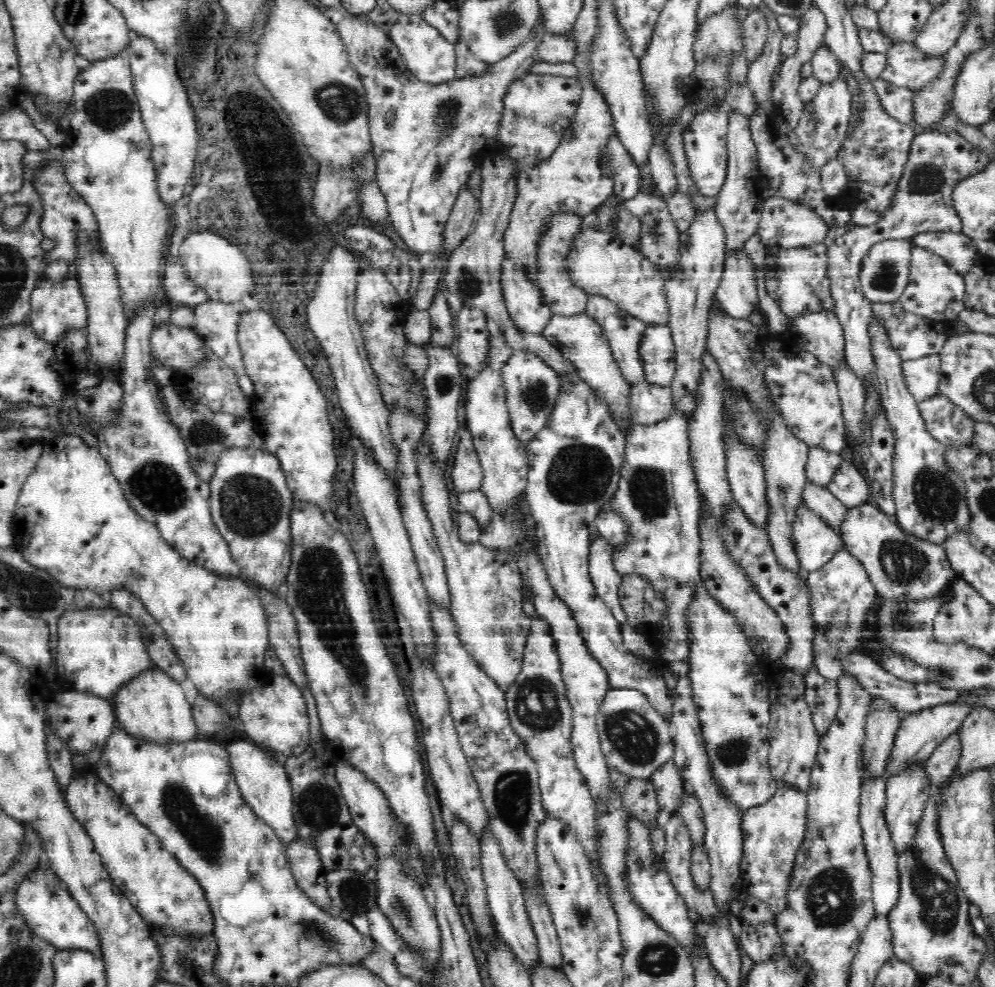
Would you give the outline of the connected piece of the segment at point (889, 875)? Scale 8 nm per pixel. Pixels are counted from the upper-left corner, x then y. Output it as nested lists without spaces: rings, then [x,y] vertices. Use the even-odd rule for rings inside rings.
[[[860,748],[859,766],[862,770],[862,788],[860,790],[859,821],[863,828],[863,841],[866,853],[870,858],[872,868],[871,890],[877,916],[887,916],[898,900],[901,892],[901,875],[897,860],[899,855],[893,848],[889,828],[885,821],[885,810],[887,807],[887,780],[884,776],[875,776],[867,770],[868,763],[863,758],[863,748]]]

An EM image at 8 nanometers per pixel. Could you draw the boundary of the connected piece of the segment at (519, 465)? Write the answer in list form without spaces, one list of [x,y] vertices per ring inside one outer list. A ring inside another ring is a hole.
[[[492,330],[491,355],[492,366],[480,374],[476,380],[467,381],[466,394],[466,428],[476,441],[479,461],[483,468],[483,483],[481,489],[486,493],[492,511],[504,511],[511,500],[524,493],[527,485],[529,464],[527,461],[527,445],[522,443],[512,429],[512,421],[505,402],[506,394],[502,387],[501,369],[512,349],[504,345],[502,333]],[[471,384],[471,385],[468,385]]]

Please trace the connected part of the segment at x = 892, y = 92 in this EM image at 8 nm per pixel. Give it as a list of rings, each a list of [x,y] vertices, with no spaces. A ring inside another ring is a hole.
[[[873,79],[874,95],[880,101],[880,108],[895,121],[903,125],[912,125],[914,118],[913,98],[915,90],[898,88],[880,79]]]

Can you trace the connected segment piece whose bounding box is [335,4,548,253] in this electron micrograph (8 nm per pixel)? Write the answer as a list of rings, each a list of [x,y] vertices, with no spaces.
[[[538,4],[538,18],[531,36],[520,43],[506,58],[488,65],[472,76],[455,77],[441,83],[428,83],[416,78],[402,65],[402,58],[389,32],[376,25],[366,14],[344,18],[335,28],[342,41],[346,58],[360,79],[368,105],[371,146],[377,160],[376,185],[386,199],[388,220],[410,250],[440,252],[444,230],[452,205],[469,180],[468,172],[499,144],[504,99],[510,86],[531,72],[538,60],[538,45],[547,36],[546,18]]]

